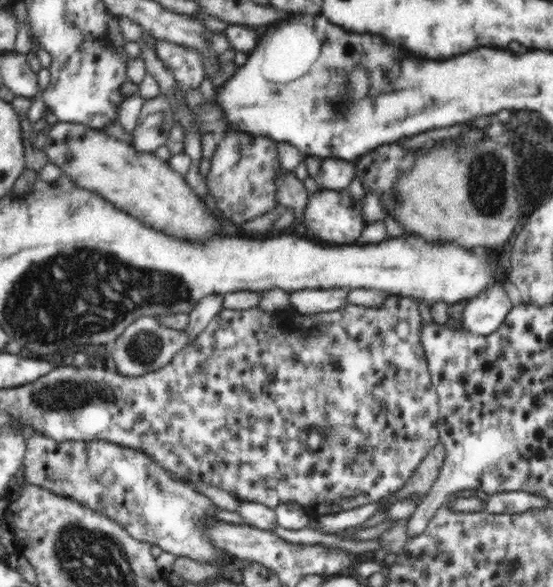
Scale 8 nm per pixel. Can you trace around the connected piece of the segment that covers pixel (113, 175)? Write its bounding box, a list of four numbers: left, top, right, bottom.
[41,121,231,240]

